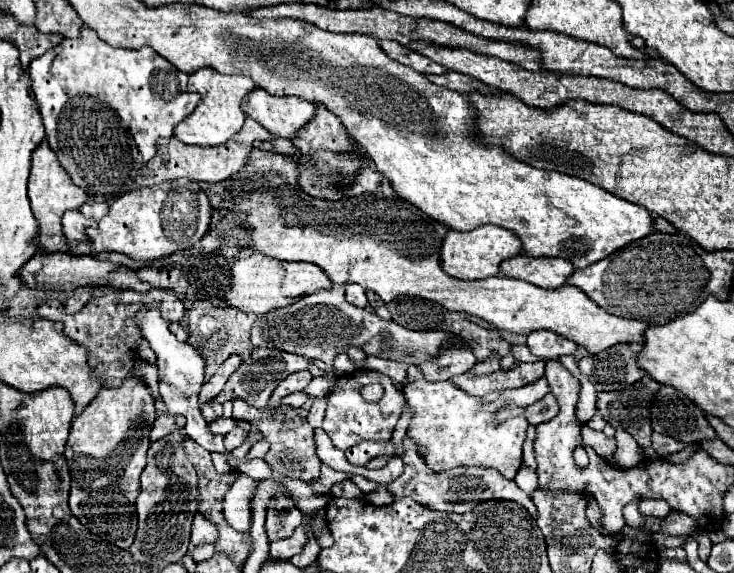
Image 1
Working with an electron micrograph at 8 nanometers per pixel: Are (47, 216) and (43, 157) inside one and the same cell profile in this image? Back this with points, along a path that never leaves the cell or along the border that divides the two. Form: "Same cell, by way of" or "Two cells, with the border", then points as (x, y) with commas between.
Same cell, by way of (44, 187)

